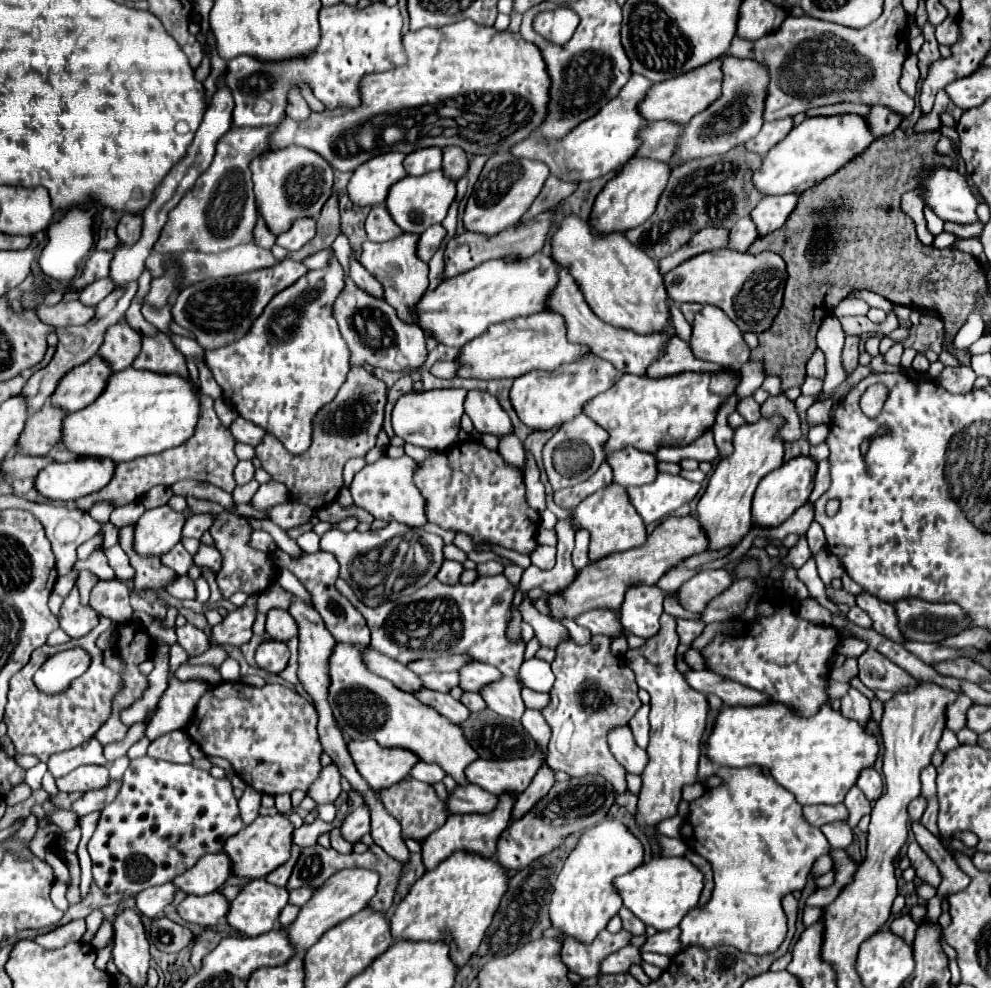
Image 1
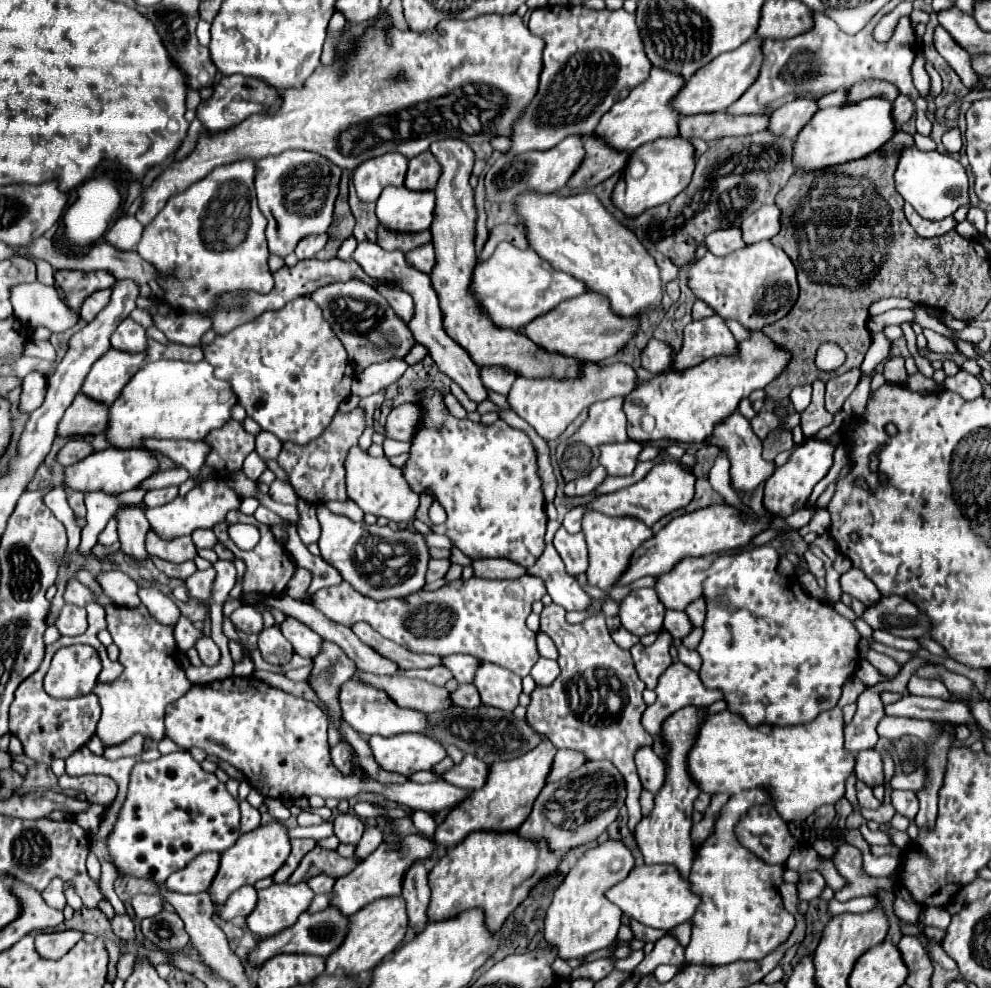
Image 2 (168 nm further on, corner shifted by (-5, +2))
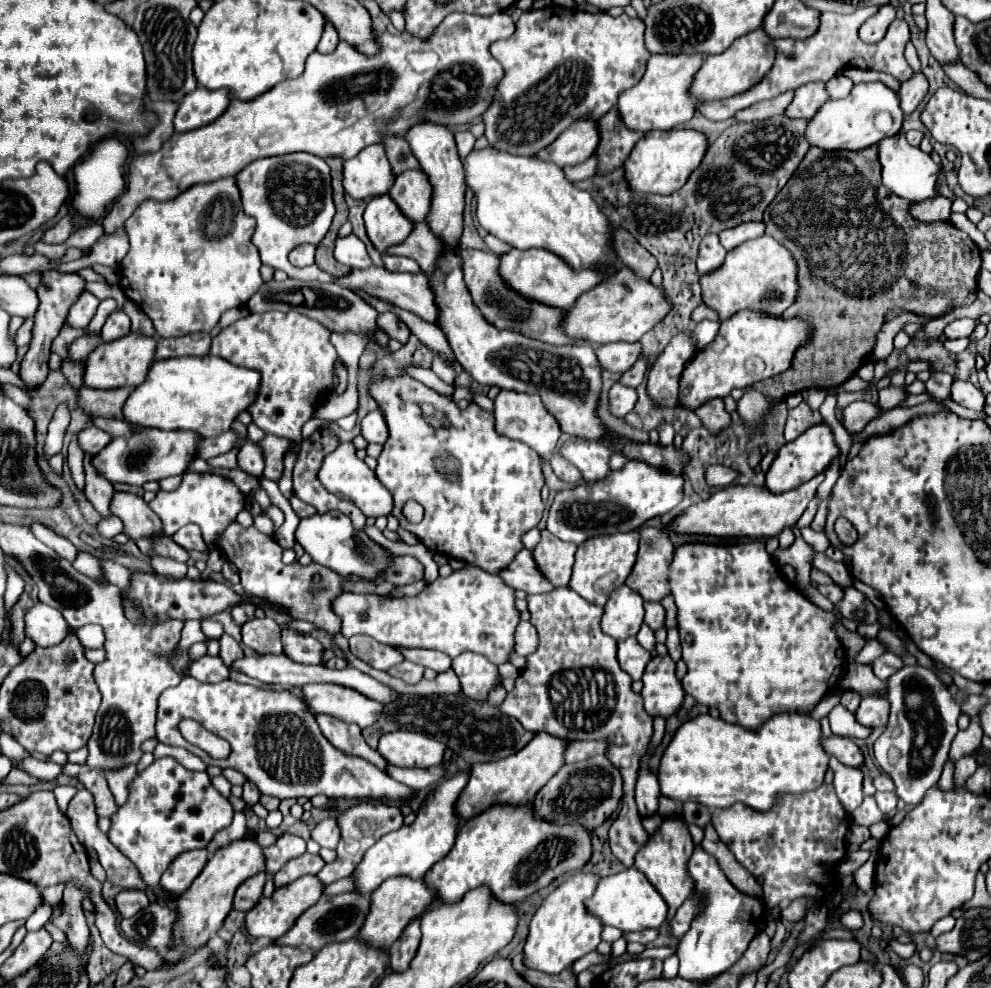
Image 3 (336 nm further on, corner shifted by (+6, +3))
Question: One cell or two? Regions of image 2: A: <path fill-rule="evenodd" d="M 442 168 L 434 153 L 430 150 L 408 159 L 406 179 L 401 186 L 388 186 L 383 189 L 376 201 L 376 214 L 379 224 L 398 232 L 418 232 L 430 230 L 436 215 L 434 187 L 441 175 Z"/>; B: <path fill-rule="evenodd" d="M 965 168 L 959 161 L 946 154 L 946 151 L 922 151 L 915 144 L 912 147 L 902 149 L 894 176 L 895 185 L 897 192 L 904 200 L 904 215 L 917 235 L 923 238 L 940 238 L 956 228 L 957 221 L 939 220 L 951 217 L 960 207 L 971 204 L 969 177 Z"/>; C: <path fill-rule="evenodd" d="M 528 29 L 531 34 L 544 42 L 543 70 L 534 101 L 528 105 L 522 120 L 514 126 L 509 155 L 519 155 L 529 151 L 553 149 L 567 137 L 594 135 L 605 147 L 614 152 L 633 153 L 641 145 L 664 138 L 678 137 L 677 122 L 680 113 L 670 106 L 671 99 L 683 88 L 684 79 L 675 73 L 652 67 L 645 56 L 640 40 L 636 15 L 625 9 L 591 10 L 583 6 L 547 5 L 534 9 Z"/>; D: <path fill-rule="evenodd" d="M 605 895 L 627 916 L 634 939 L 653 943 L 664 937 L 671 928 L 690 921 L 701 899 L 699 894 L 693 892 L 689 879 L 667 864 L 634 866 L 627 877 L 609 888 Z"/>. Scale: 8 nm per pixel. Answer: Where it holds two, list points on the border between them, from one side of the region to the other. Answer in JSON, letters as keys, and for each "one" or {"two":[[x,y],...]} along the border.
{"A":{"two":[[403,184],[413,190],[433,190]]},"B":{"two":[[904,202],[906,201],[920,216],[938,221]]},"C":{"two":[[652,67],[643,80],[621,100],[617,100],[599,118],[591,131],[592,134]]},"D":{"two":[[628,918],[634,918],[640,923],[651,927],[661,928],[666,933]]}}

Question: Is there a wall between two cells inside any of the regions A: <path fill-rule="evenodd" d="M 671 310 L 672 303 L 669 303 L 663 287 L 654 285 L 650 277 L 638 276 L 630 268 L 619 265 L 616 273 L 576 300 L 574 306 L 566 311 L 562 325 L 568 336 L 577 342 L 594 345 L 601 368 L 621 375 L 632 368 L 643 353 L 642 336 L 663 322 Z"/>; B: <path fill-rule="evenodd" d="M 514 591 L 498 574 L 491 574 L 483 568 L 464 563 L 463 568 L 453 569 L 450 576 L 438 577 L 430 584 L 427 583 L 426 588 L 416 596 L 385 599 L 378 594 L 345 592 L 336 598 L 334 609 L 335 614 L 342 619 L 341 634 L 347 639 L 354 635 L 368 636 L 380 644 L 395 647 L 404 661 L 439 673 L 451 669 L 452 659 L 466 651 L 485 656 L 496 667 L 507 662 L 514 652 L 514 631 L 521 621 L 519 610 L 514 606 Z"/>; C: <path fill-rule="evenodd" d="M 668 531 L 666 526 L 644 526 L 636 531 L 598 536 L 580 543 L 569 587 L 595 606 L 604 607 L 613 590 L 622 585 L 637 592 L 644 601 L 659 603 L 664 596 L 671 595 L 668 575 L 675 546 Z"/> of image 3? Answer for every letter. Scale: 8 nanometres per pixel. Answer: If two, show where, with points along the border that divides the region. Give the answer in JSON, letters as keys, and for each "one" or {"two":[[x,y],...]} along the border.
{"A":{"two":[[639,341],[615,341],[603,343],[595,347]]},"B":{"two":[[395,647],[436,649],[445,653],[451,659]]},"C":{"two":[[639,529],[636,558],[624,580],[625,584]]}}

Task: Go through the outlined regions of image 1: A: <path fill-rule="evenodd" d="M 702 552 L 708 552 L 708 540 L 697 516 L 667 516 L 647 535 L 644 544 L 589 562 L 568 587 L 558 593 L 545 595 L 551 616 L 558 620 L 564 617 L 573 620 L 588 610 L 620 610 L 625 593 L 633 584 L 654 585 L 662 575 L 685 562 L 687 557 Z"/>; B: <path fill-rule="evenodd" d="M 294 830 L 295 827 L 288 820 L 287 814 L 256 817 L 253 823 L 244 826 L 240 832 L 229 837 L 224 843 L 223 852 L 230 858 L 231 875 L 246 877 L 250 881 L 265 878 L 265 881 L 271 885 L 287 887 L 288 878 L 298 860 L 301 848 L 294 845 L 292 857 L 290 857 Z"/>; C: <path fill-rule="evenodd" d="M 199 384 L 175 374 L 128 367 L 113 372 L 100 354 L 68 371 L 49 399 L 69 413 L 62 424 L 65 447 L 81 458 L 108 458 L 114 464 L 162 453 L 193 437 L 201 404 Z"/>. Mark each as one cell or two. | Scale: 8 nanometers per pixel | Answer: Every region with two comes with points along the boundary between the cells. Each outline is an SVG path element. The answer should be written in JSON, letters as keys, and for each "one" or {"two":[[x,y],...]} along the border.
{"A":"one","B":{"two":[[290,858],[272,870],[265,878]]},"C":{"two":[[113,372],[107,378],[101,392],[91,403],[69,413]]}}

